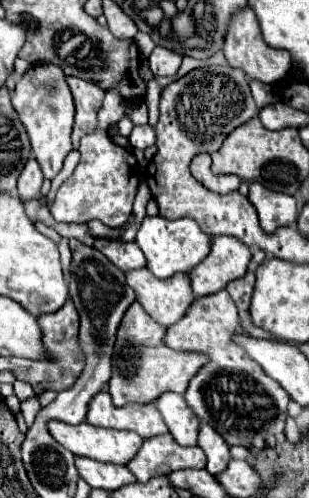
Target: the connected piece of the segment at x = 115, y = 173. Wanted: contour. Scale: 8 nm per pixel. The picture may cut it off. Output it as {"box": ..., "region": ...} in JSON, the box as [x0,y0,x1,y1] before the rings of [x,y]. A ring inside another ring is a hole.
{"box":[49,89,139,227],"region":[[[107,89],[103,107],[99,109],[97,131],[81,139],[81,145],[79,145],[81,161],[75,167],[73,175],[57,189],[55,201],[49,207],[51,215],[57,221],[85,223],[89,219],[99,219],[109,227],[121,227],[127,221],[139,187],[139,163],[129,149],[115,145],[107,133],[107,127],[111,123],[117,123],[125,113],[125,109],[127,109],[127,103],[117,93],[117,89]]]}

